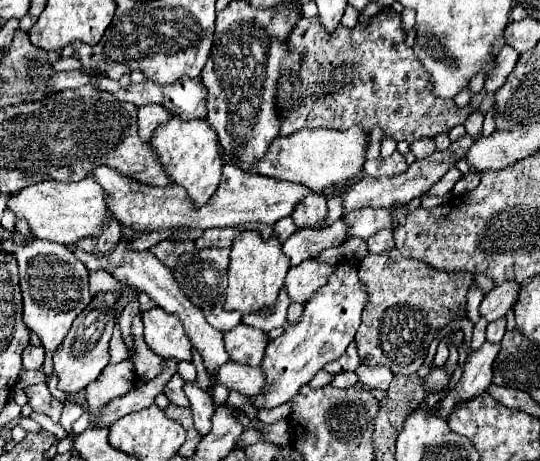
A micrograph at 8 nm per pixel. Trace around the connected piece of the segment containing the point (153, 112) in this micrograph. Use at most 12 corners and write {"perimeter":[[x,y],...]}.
{"perimeter":[[162,106],[138,108],[138,134],[148,142],[168,110]]}

